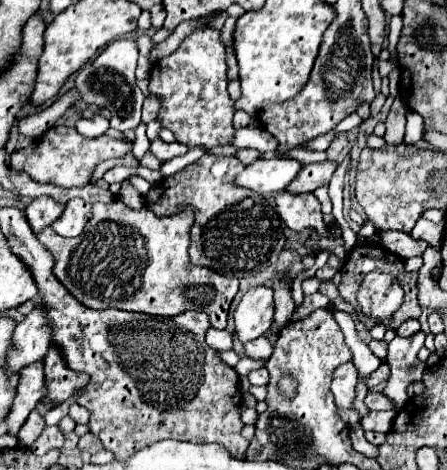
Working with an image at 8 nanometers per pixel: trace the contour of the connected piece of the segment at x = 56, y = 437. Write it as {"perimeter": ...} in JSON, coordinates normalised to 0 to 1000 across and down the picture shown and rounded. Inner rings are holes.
{"perimeter":[[[107,906],[107,911],[98,911],[98,919],[76,936],[76,945],[67,949],[67,962],[76,962],[76,966],[103,966],[103,962],[116,957],[116,953],[134,957],[139,945],[143,945],[143,923],[134,919],[134,911]]]}

